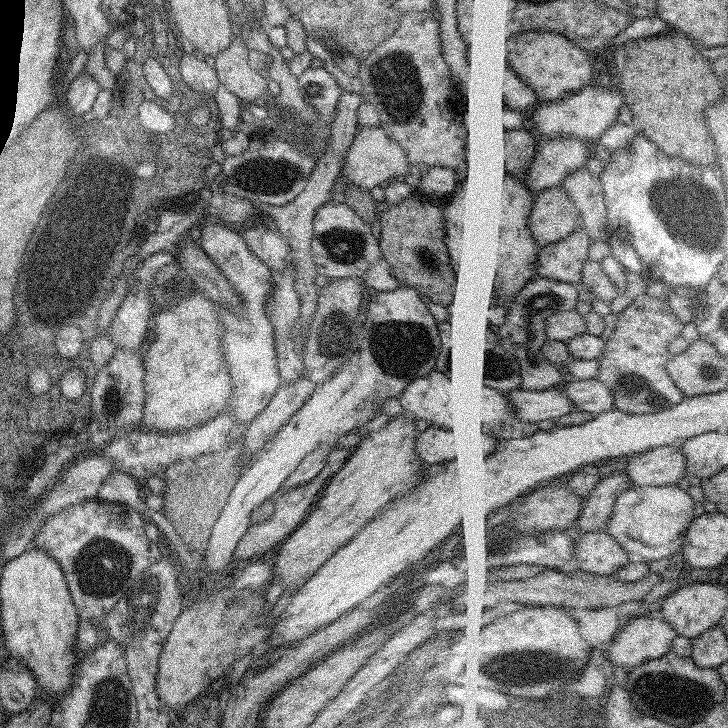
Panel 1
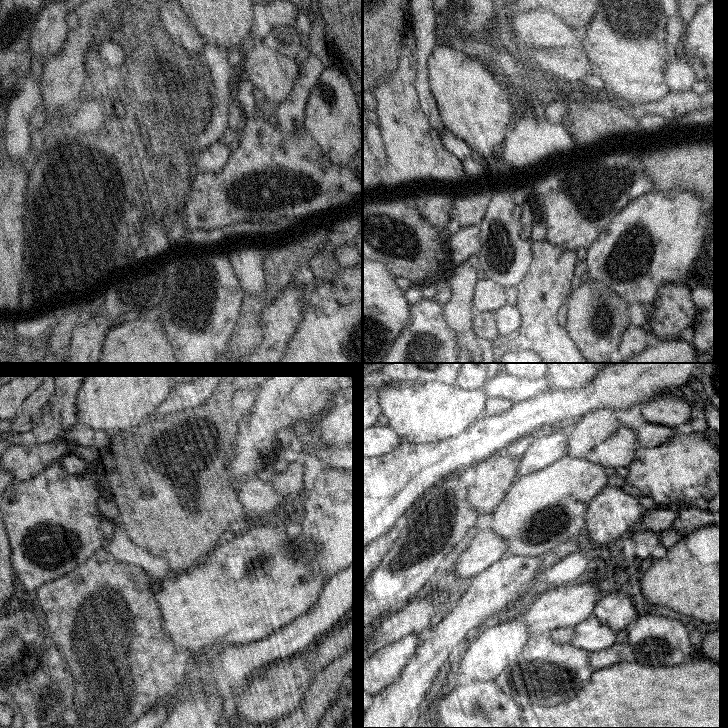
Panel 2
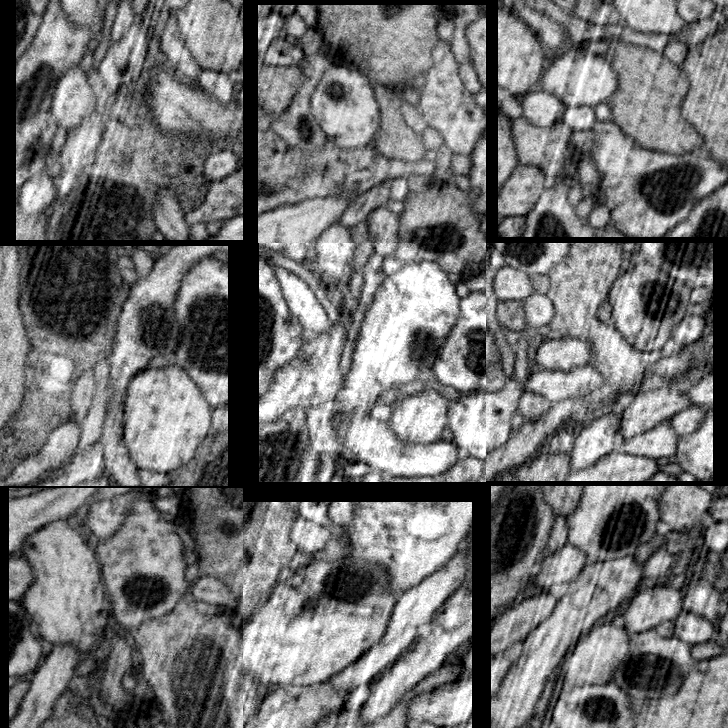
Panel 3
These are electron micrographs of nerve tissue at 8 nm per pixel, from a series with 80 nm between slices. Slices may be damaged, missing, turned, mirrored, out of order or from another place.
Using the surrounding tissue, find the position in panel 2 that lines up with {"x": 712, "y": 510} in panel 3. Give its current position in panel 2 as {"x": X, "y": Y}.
{"x": 643, "y": 519}

